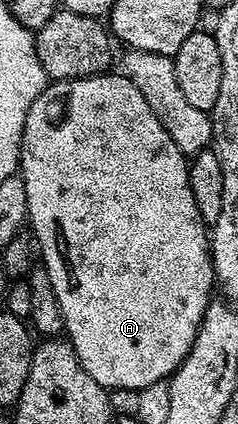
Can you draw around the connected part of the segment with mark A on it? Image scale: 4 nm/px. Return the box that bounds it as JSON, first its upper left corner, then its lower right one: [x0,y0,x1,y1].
[18,71,216,389]

